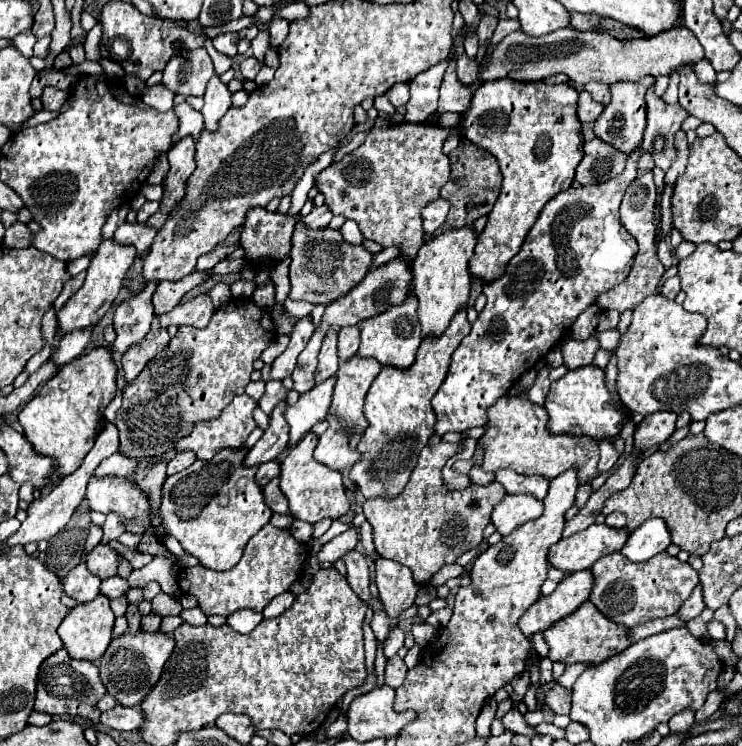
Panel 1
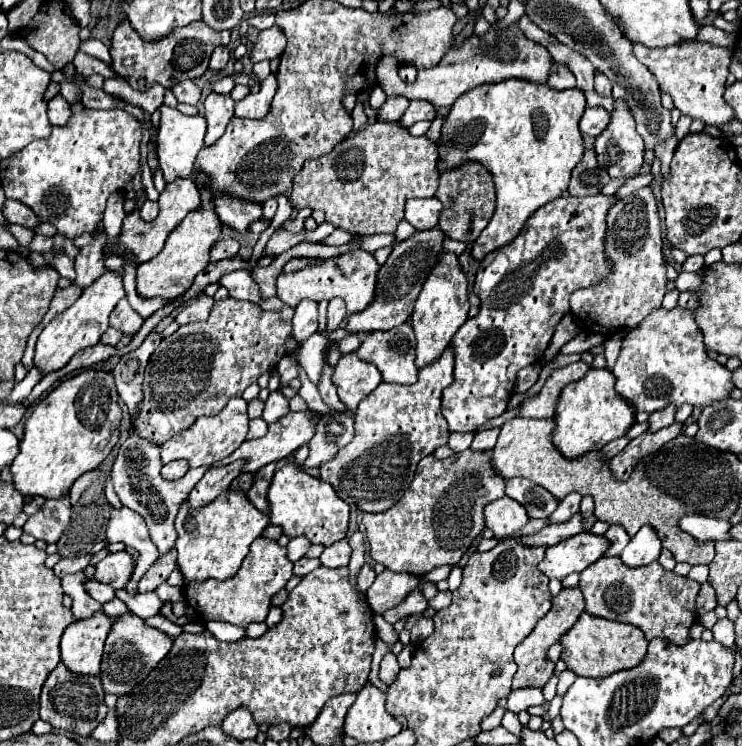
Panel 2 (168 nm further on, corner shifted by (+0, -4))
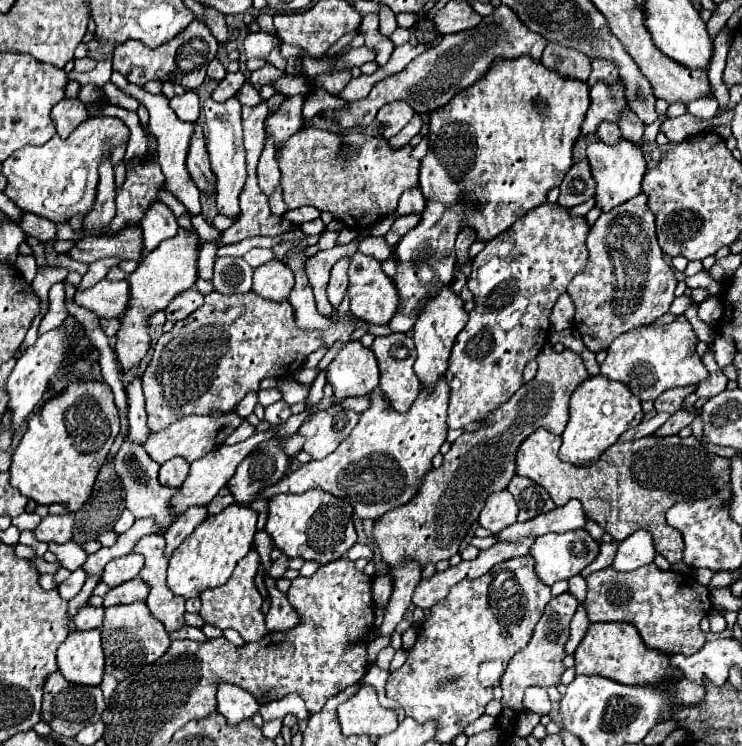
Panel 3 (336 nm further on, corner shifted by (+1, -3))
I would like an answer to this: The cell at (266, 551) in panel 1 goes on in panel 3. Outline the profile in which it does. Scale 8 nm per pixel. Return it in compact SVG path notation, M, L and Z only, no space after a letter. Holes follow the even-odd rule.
M255 548L249 550L249 554L239 560L233 576L229 578L229 582L225 582L223 586L217 586L217 588L207 588L201 592L201 612L199 616L211 624L211 626L217 626L221 630L225 628L233 628L237 630L245 642L255 642L259 638L263 638L267 634L267 628L265 628L265 616L261 612L261 604L263 604L263 596L255 584L255 576L259 572L259 566L261 566L261 556Z

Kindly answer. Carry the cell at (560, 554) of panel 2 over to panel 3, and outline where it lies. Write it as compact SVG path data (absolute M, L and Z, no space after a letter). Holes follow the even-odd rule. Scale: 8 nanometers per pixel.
M569 530L563 534L543 534L535 540L531 552L535 558L535 572L543 584L551 586L559 580L569 580L571 576L579 574L585 566L589 566L599 554L599 542L593 540L585 530Z

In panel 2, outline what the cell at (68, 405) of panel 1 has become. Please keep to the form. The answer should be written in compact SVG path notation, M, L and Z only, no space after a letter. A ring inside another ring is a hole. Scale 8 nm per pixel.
M86 369L72 379L62 381L48 393L26 421L20 453L10 465L12 483L22 495L62 499L70 493L74 481L96 469L118 443L120 425L118 391L114 377L104 371Z

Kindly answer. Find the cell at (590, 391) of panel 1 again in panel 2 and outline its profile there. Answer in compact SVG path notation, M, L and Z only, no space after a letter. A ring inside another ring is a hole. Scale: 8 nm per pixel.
M590 369L586 377L564 387L556 409L556 431L552 441L566 459L578 459L588 451L602 449L606 443L626 435L634 425L634 409L614 389L616 377L608 369Z

